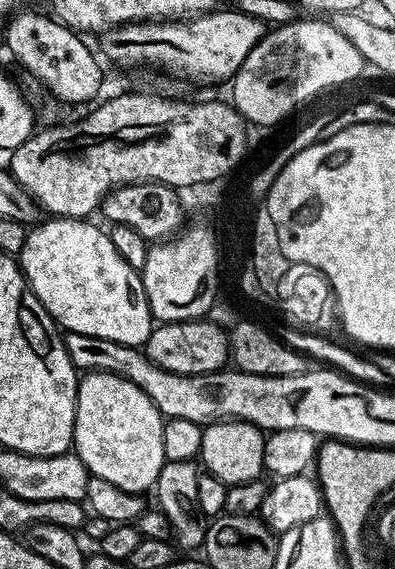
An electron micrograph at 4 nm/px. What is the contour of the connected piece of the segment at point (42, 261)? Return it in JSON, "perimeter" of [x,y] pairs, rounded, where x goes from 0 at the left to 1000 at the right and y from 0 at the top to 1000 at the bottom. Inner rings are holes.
{"perimeter":[[[122,383],[63,413],[46,452],[68,504],[154,578],[238,587],[354,612],[390,575],[357,480],[289,439],[289,425],[223,383]]]}

